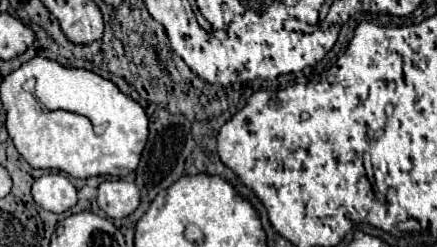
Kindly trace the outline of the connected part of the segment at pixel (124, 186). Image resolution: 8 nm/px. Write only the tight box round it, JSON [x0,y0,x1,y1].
[97,179,139,219]

